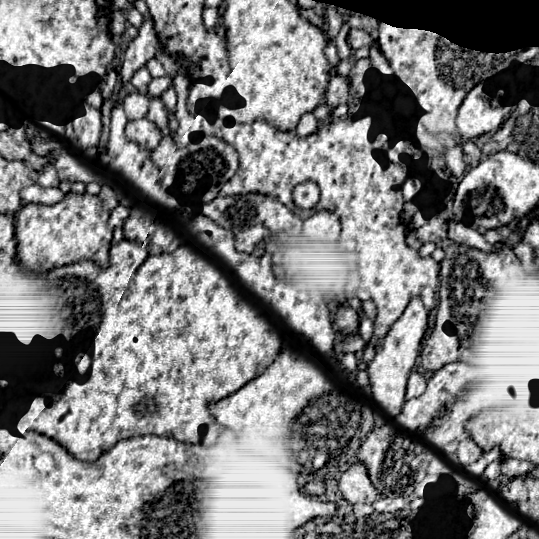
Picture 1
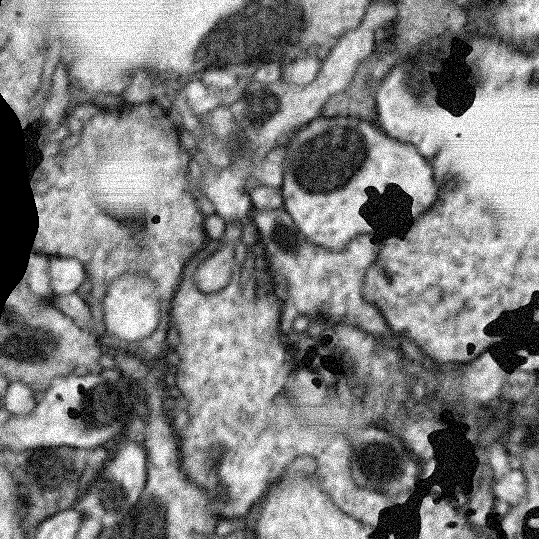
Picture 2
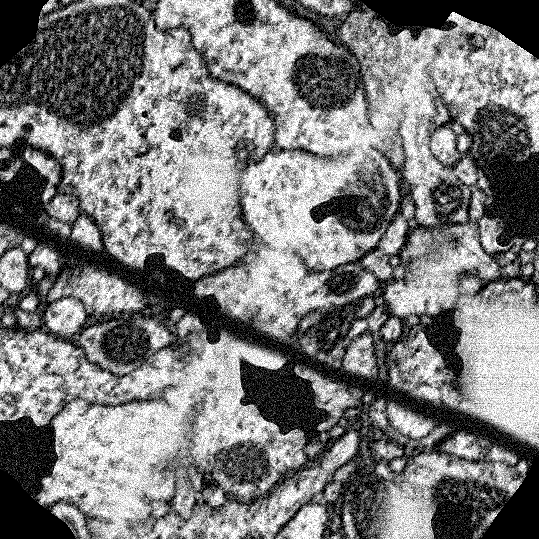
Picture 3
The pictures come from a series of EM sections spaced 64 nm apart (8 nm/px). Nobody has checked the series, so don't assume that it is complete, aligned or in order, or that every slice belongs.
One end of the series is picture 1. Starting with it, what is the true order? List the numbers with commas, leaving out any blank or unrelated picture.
1, 2, 3

